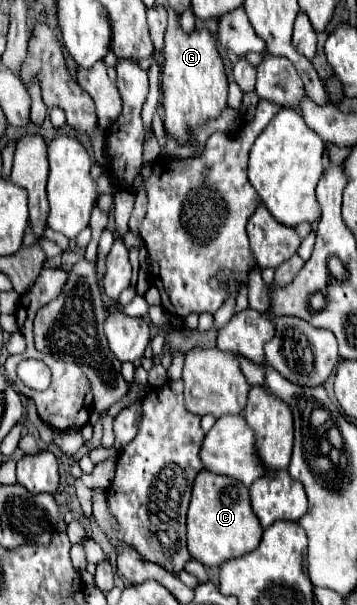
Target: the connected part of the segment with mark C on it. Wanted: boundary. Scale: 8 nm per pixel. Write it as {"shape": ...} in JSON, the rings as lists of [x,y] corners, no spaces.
{"shape":[[[207,469],[199,471],[193,483],[193,495],[187,513],[187,549],[191,557],[205,567],[219,567],[223,565],[223,561],[241,557],[243,553],[257,549],[261,535],[263,527],[251,511],[247,487],[231,477],[215,475]]]}

